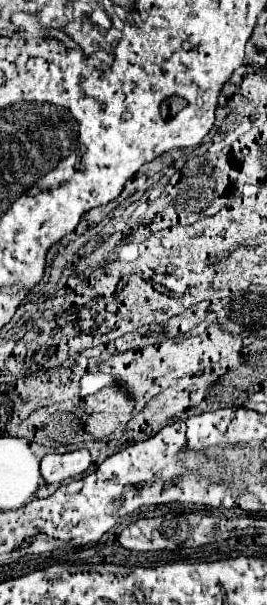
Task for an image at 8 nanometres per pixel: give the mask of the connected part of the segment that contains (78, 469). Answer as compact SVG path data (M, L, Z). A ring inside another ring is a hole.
M77 449L65 455L45 455L41 459L41 475L47 483L61 485L67 479L83 475L91 465L91 455L87 449Z

